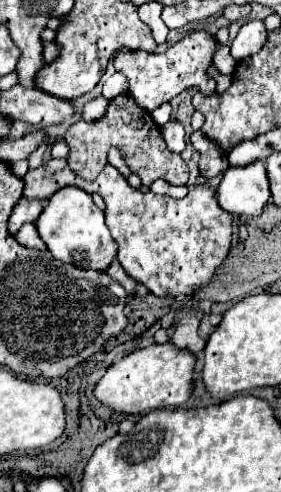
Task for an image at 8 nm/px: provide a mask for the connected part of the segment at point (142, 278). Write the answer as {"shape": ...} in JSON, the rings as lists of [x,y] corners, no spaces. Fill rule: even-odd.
{"shape":[[[55,158],[35,170],[29,170],[23,182],[23,196],[27,198],[45,200],[65,186],[79,186],[89,194],[99,194],[106,205],[105,224],[119,246],[117,260],[121,262],[127,276],[143,284],[155,296],[193,296],[205,288],[207,282],[211,282],[217,266],[229,254],[233,216],[219,206],[217,196],[209,184],[197,184],[183,200],[177,200],[152,191],[144,194],[133,189],[111,164],[103,168],[95,182],[85,182],[69,170],[67,160]]]}

